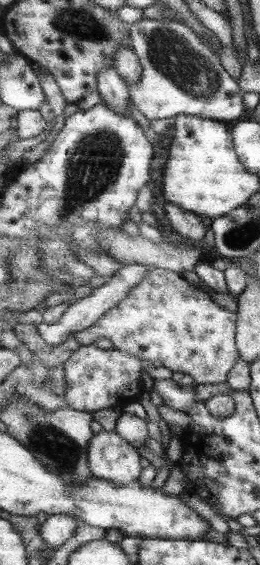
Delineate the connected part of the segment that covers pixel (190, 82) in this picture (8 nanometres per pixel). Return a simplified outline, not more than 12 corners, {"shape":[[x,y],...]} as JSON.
{"shape":[[183,23],[128,31],[149,121],[242,120],[241,88]]}

